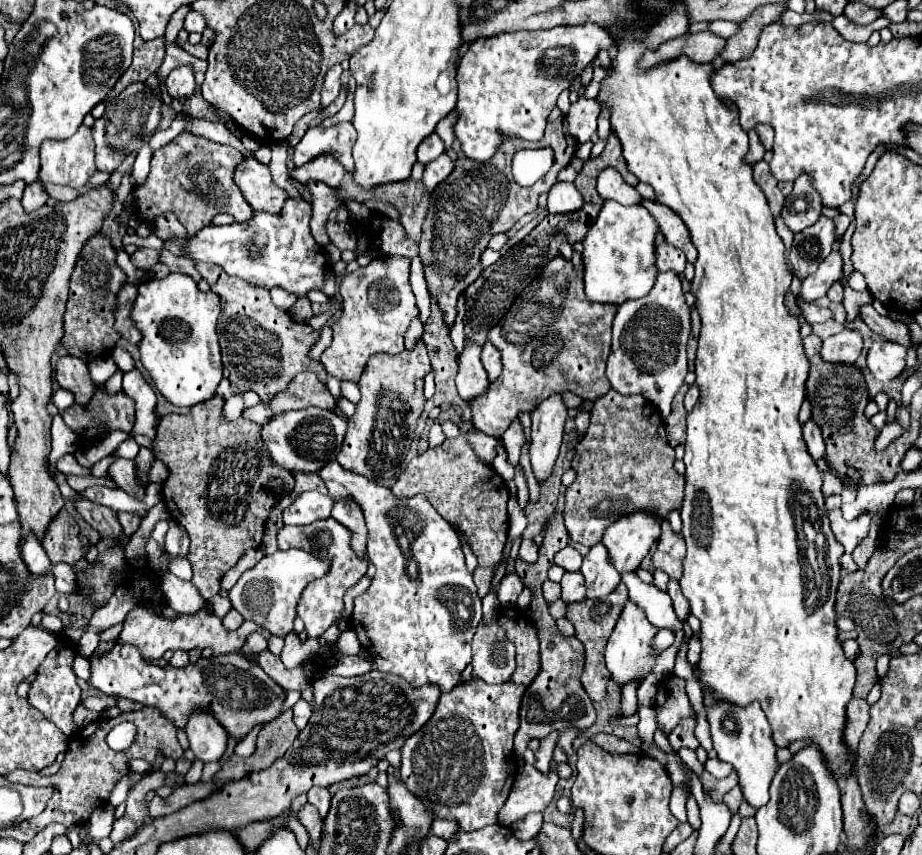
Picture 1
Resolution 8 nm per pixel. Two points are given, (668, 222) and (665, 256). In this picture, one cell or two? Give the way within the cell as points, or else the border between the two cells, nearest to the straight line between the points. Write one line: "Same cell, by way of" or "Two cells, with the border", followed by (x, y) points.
Two cells, with the border (665, 242), (669, 243), (670, 245), (673, 245), (674, 247), (677, 247), (678, 249), (681, 249), (684, 252), (684, 255), (686, 256), (687, 263)

